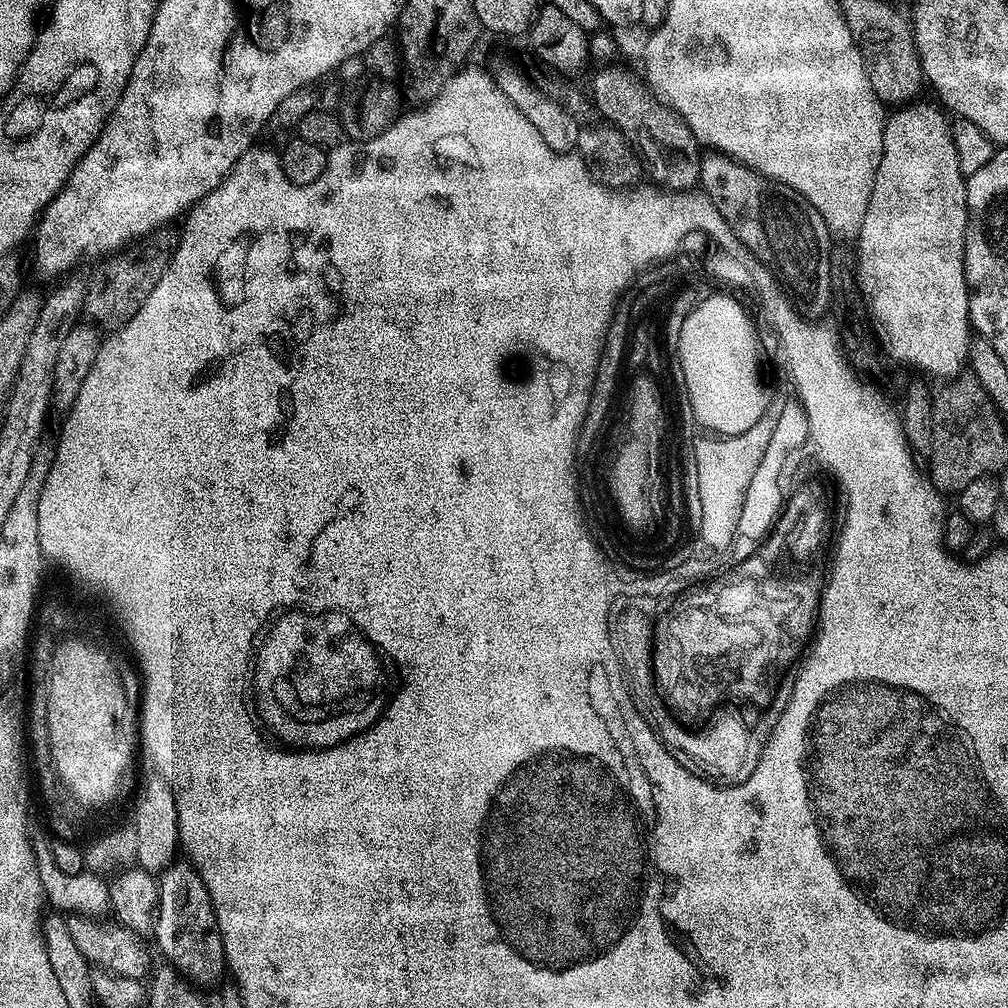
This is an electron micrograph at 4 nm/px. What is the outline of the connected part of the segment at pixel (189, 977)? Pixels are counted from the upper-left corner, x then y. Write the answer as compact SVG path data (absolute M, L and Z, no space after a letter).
M174 862L159 875L160 904L156 911L154 935L160 952L165 956L167 963L175 968L189 984L197 989L205 990L211 984L219 982L226 976L224 962L224 947L222 934L218 930L218 918L214 914L214 906L210 898L210 890L206 890L206 882L196 873L195 868L187 862Z

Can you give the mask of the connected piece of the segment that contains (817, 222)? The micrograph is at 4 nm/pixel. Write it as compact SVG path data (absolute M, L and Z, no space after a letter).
M717 150L701 155L698 184L748 251L778 277L793 305L805 317L820 318L816 316L822 315L827 308L829 311L834 236L822 214L818 214L818 210L814 210L798 190L779 184L777 180L755 172Z

